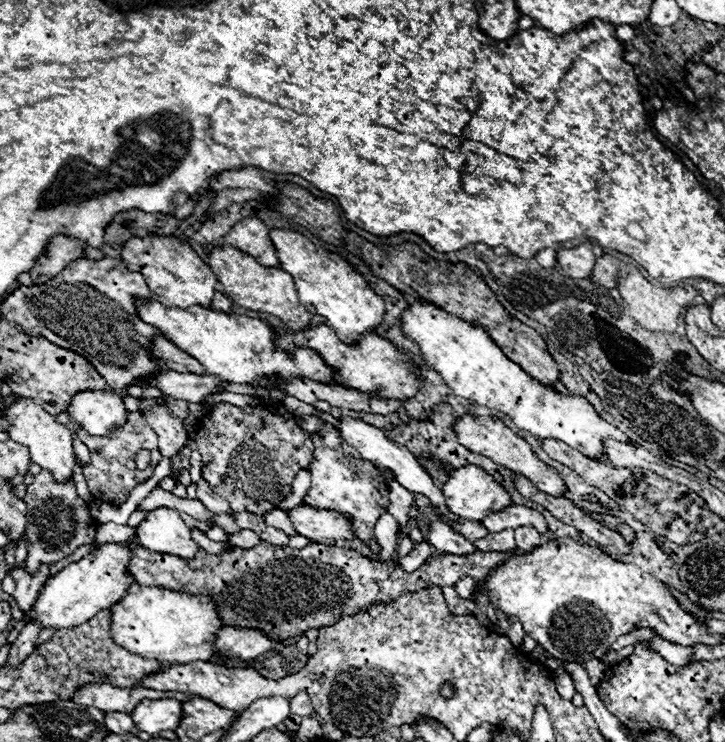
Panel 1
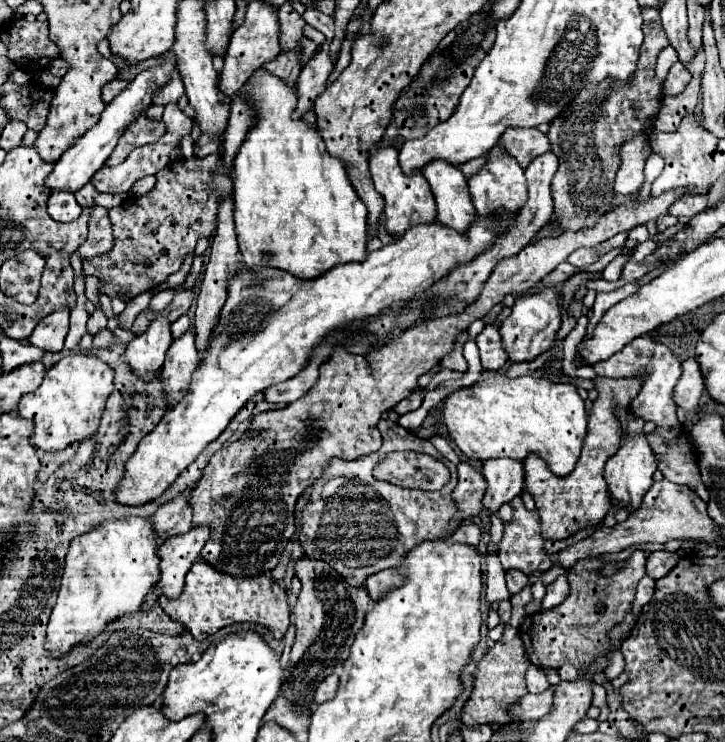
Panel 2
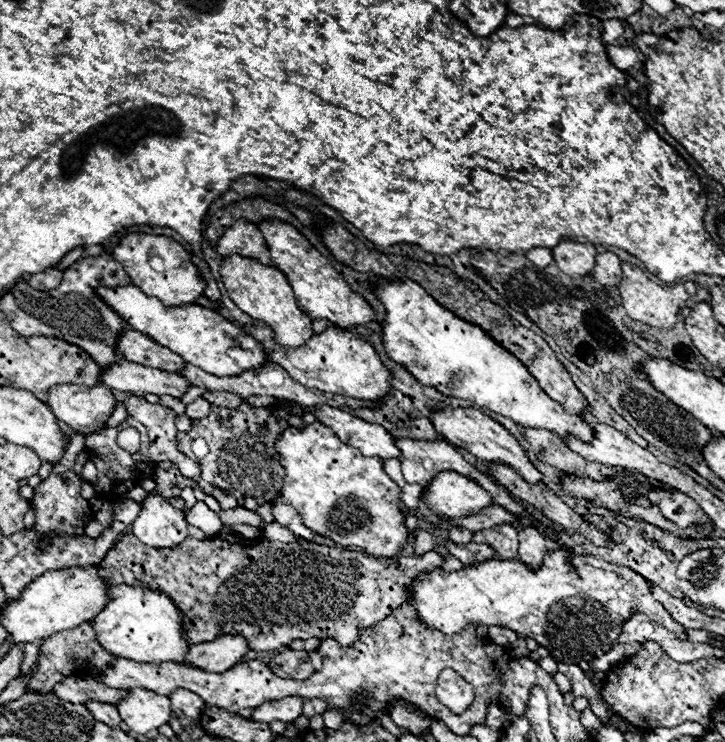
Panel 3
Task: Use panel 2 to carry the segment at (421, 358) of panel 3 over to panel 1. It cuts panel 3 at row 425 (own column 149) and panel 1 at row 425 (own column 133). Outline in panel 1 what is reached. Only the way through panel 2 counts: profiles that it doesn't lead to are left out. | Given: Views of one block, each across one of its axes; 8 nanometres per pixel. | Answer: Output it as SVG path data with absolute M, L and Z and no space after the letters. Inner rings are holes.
M416 302L404 310L402 324L406 336L410 336L420 346L426 364L442 374L454 394L508 414L518 428L528 430L534 438L564 442L592 460L602 460L602 442L608 438L618 442L632 442L616 426L602 420L586 398L572 392L562 394L552 386L544 386L542 382L534 380L516 362L506 358L502 350L482 334L480 328L444 314L444 310L438 306Z

